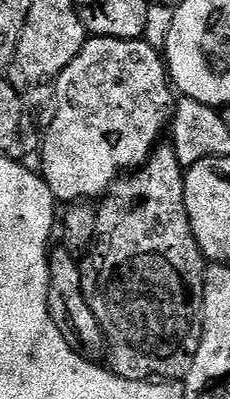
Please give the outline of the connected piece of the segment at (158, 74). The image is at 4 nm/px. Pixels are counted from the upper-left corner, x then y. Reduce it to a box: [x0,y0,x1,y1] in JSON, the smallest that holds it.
[38,36,174,202]

